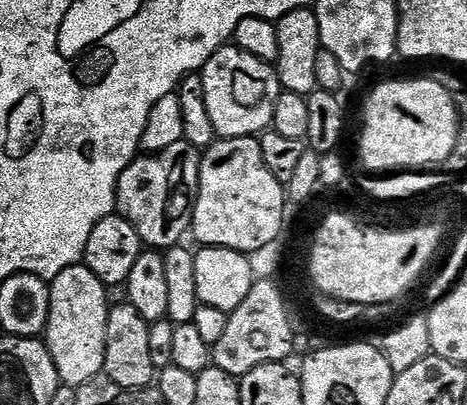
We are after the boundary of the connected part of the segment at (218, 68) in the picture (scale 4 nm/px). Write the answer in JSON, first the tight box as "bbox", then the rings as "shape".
{"bbox":[199,46,283,137],"shape":[[[226,46],[207,61],[199,75],[203,82],[203,98],[207,98],[207,114],[211,114],[211,122],[215,122],[218,137],[257,136],[272,125],[275,102],[283,91],[274,65],[265,64],[255,58],[255,54],[247,54],[236,46]]]}

